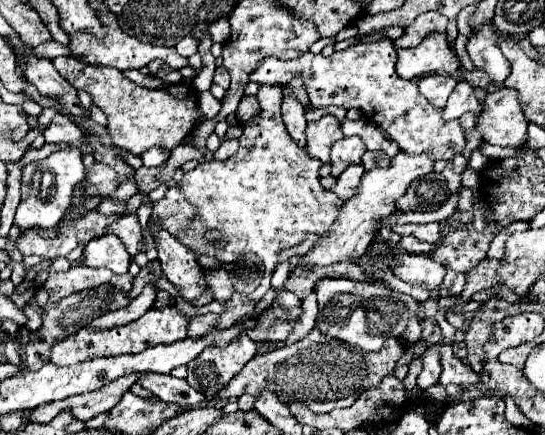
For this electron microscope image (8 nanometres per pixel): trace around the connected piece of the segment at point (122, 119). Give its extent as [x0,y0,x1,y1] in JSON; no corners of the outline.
[52,57,200,155]

